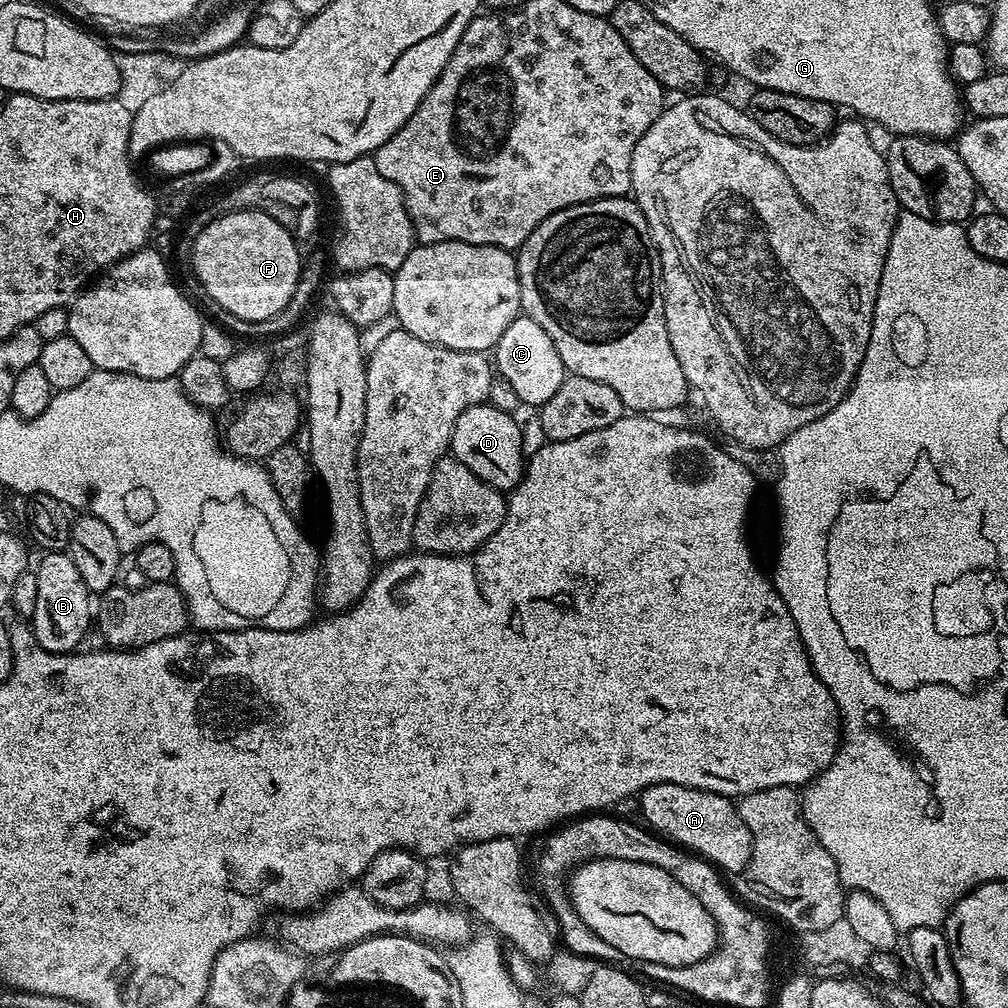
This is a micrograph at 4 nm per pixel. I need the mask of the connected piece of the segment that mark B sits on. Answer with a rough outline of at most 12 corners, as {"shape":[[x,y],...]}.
{"shape":[[67,551],[34,568],[32,636],[74,652],[94,624],[94,600]]}

